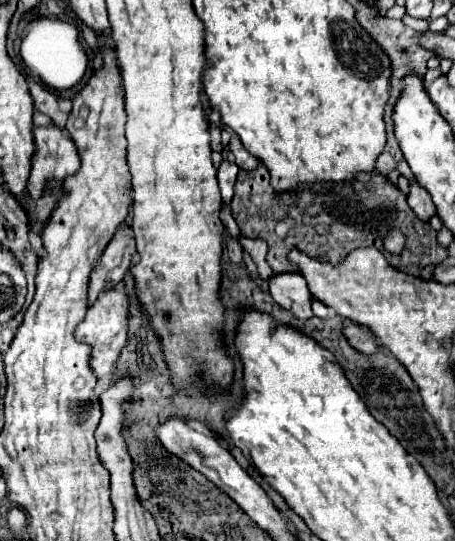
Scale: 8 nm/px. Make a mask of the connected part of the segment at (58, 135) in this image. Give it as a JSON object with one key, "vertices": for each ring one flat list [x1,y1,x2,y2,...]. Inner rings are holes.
{"vertices":[[57,125,35,127,37,153,33,157,27,193,37,199,49,181,63,181,81,167,81,159,71,137]]}

